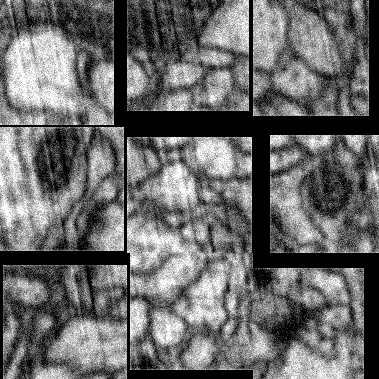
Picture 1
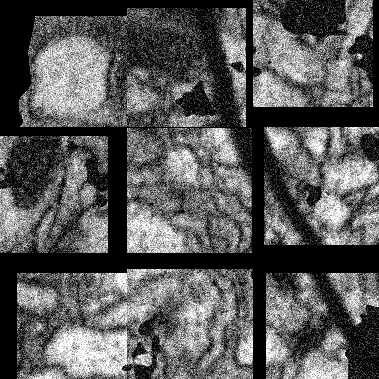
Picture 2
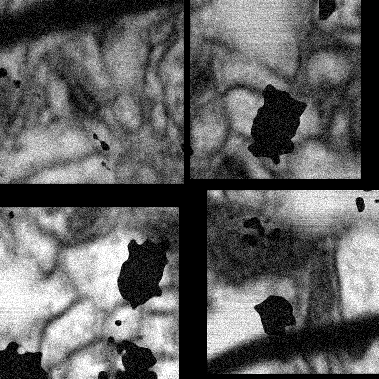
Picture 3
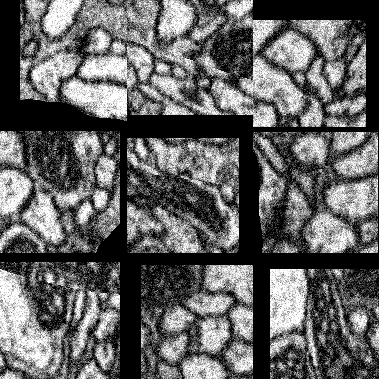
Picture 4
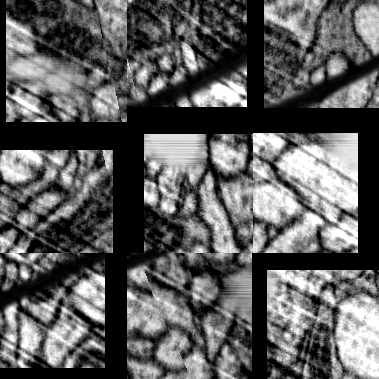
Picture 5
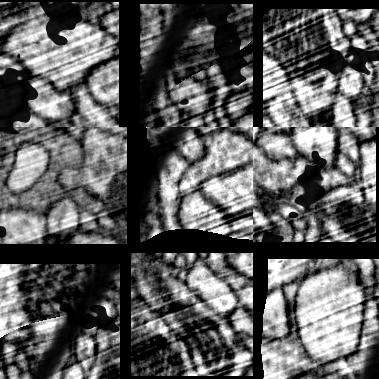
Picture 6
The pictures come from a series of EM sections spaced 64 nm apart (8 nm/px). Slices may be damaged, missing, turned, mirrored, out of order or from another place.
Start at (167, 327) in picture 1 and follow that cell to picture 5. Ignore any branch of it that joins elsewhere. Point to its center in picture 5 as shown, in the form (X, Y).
(70, 329)

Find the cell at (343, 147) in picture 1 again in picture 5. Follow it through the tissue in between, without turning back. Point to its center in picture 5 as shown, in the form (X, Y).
(252, 209)

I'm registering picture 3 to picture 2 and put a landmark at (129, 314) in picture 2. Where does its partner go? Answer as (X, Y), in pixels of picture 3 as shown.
(230, 77)

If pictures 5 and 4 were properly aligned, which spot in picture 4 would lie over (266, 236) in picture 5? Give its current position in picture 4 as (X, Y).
(309, 84)

